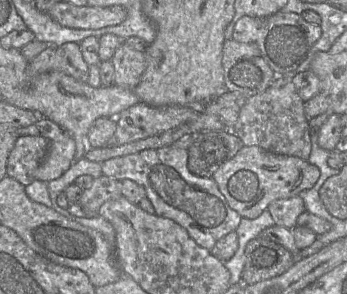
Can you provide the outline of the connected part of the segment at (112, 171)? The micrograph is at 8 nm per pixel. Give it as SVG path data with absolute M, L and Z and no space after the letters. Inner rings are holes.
M172 145L147 149L138 153L111 158L101 163L102 174L117 180L130 179L142 186L146 196L152 203L157 216L169 218L183 227L189 236L201 247L211 251L216 242L232 231L236 231L242 216L233 210L224 195L220 192L217 183L211 178L204 178L192 174L187 166L188 151Z

